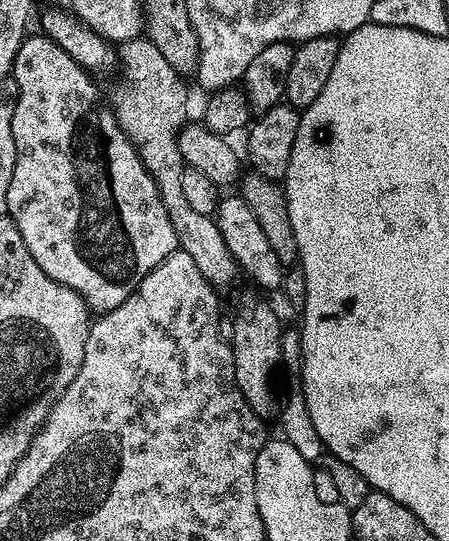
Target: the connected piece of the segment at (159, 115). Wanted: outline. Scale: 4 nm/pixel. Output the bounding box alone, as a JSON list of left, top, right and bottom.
[109,36,234,286]

